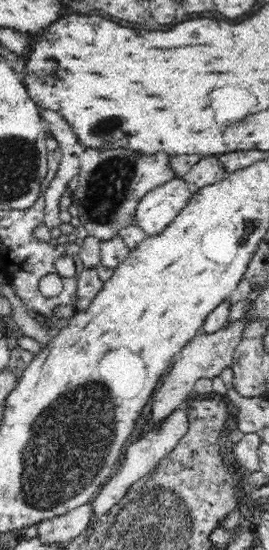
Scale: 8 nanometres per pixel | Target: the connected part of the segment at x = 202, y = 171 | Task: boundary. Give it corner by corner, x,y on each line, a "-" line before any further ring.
212,155
204,156
199,160
189,172
183,177
188,189
194,194
201,190
204,186
220,182
227,178
227,170
224,165

